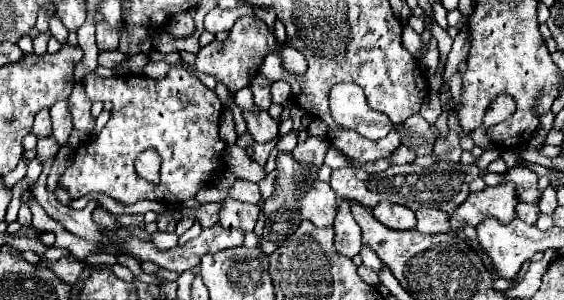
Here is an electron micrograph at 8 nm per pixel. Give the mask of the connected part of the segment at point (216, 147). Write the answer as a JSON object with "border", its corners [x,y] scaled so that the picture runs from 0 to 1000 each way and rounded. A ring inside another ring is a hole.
{"border":[[[301,223],[291,263],[248,250],[177,257],[156,243],[142,277],[160,337],[199,337],[202,357],[181,443],[156,470],[152,490],[142,490],[124,557],[106,583],[103,617],[121,630],[128,663],[177,637],[213,677],[241,677],[252,663],[316,677],[344,657],[355,623],[379,603],[376,570],[394,537],[401,490],[387,450],[397,357],[383,310],[372,310],[344,243],[326,223]],[[259,497],[277,497],[287,530],[284,617],[252,597],[238,563],[241,523]]]}

